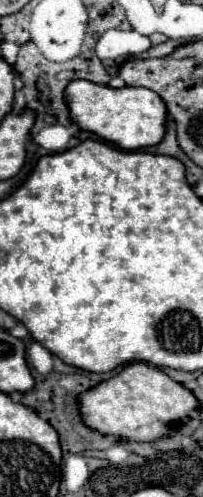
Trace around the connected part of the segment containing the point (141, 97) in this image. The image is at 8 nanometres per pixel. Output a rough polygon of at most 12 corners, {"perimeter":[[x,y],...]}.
{"perimeter":[[66,88],[72,120],[124,150],[156,146],[166,104],[148,88]]}

